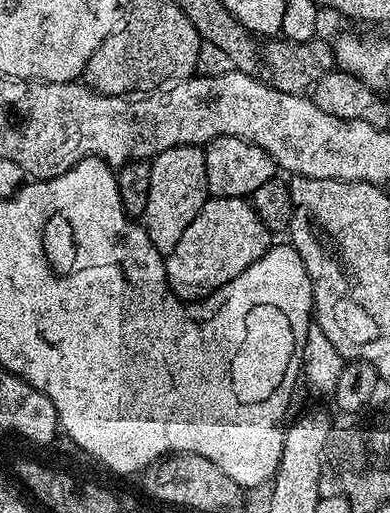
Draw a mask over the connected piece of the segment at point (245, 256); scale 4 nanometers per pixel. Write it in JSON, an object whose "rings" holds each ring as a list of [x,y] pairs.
{"rings":[[[208,197],[205,205],[189,221],[181,241],[173,248],[173,253],[165,256],[167,284],[171,291],[185,303],[198,303],[209,298],[233,277],[241,277],[253,261],[257,261],[273,245],[272,232],[257,217],[255,208],[247,199],[237,197]]]}

